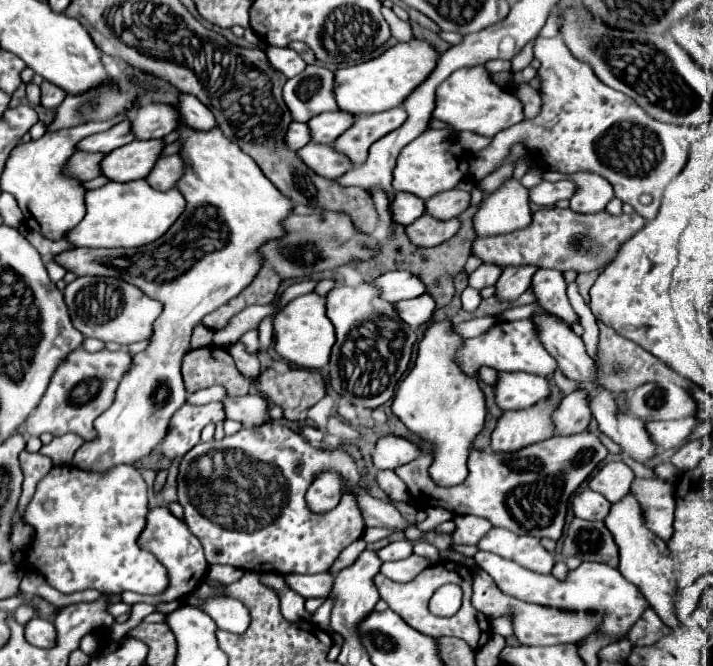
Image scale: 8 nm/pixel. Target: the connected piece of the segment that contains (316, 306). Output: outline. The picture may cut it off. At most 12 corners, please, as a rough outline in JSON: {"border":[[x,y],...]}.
{"border":[[311,292],[273,318],[275,352],[319,370],[335,344],[325,298]]}

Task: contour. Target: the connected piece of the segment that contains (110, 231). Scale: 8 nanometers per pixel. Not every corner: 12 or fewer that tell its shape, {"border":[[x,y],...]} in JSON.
{"border":[[145,180],[85,192],[65,234],[85,248],[155,242],[185,210]]}

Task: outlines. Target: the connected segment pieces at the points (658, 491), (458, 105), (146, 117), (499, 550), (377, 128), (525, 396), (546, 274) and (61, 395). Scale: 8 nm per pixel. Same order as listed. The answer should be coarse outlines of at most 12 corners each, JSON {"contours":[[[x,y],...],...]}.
{"contours":[[[635,478],[645,522],[665,542],[673,534],[675,494],[665,480]],[[485,68],[437,88],[433,118],[493,138],[523,120],[521,102]],[[145,104],[131,120],[135,140],[163,138],[181,114],[175,106]],[[491,528],[479,550],[551,574],[555,556],[535,536]],[[403,108],[355,118],[331,146],[353,166],[377,138],[405,122]],[[501,372],[495,402],[501,410],[533,406],[549,382],[529,372]],[[537,270],[531,290],[539,308],[571,324],[569,306],[563,274]],[[83,348],[53,374],[29,436],[97,438],[93,422],[131,366]]]}

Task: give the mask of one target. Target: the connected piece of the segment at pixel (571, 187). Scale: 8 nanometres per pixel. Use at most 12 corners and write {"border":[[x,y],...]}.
{"border":[[569,180],[541,182],[529,190],[537,206],[555,206],[571,198],[575,184]]}

